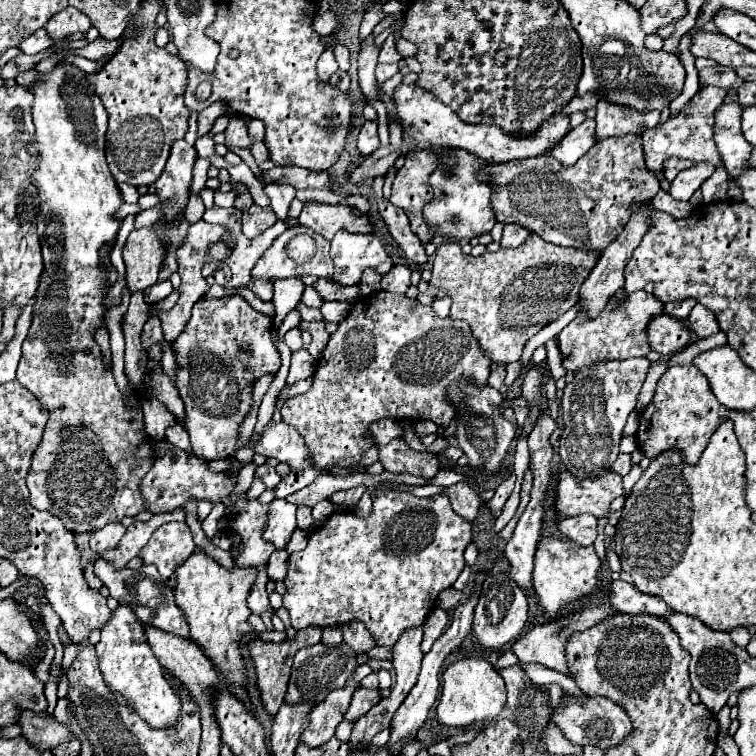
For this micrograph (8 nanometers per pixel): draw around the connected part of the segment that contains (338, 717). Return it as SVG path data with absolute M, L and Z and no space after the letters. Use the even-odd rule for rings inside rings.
M368 664L356 666L356 672L352 672L352 680L348 680L348 684L344 688L332 690L324 702L320 702L312 708L312 712L308 714L310 724L300 734L300 744L314 748L314 746L328 742L334 736L336 726L344 720L344 712L348 710L354 690L360 686L360 680L366 678L370 672L372 672L372 668Z

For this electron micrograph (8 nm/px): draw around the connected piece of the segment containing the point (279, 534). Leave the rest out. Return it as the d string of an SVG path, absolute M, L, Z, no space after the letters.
M272 500L268 506L268 528L264 538L276 548L284 548L296 528L296 506L286 500Z

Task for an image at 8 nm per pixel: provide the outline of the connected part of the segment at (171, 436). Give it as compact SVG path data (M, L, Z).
M180 424L168 428L166 440L170 440L178 448L184 448L184 452L192 452L192 446L190 446L190 440L188 440L188 432L184 432L184 428Z

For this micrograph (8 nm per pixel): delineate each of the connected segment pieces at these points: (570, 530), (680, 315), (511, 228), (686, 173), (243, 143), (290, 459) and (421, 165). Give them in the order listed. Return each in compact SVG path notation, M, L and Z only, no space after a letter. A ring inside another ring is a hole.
M592 514L564 518L560 522L560 532L582 546L592 546L598 538L598 518Z
M694 300L670 302L670 304L664 304L664 314L668 314L668 316L674 316L676 320L686 320L692 308L694 308Z
M506 224L504 228L504 236L502 236L502 246L504 248L510 248L510 246L518 246L522 244L526 238L528 238L530 230L524 228L524 226L518 226L518 224Z
M698 162L698 164L694 164L692 168L688 168L688 170L682 170L682 172L678 172L678 176L674 178L674 182L670 184L670 194L672 194L672 198L676 198L676 200L688 200L698 188L700 188L700 184L706 180L706 178L710 178L714 174L714 166L712 164L708 164L708 162Z
M230 118L228 128L224 130L224 136L226 136L226 144L230 144L230 146L238 146L238 148L252 146L252 140L248 136L248 126L240 118Z
M270 422L266 426L266 432L256 444L256 452L286 462L292 470L312 468L312 456L308 456L304 438L284 422Z
M408 152L404 166L398 170L390 202L402 206L410 218L412 230L422 242L432 238L432 232L422 216L422 206L432 198L428 176L436 170L438 158L430 152Z

